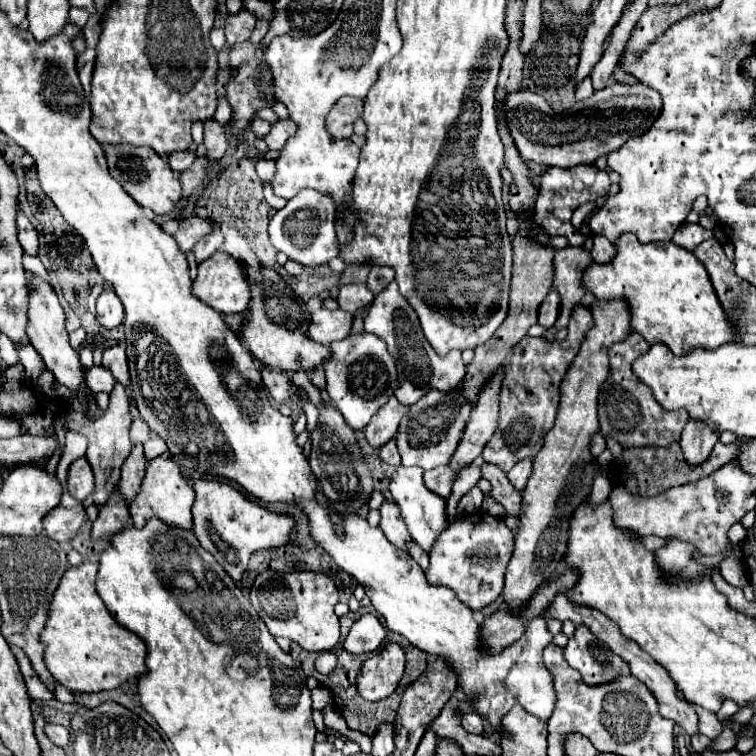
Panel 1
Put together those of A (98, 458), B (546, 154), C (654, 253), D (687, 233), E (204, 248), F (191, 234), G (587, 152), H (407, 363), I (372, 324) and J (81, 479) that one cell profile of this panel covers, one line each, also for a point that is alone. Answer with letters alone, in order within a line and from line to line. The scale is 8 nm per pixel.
A
B G
C
D
E
F
H I
J

